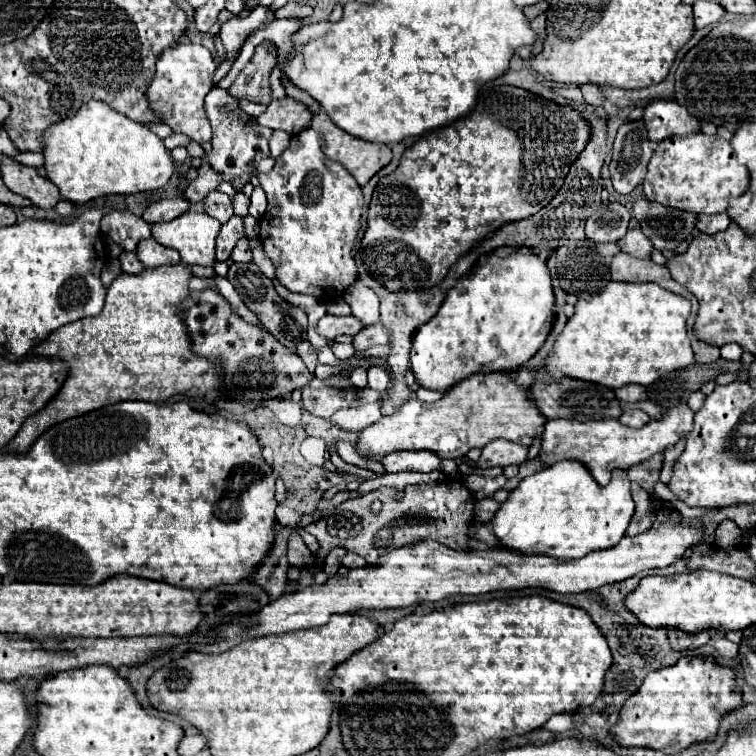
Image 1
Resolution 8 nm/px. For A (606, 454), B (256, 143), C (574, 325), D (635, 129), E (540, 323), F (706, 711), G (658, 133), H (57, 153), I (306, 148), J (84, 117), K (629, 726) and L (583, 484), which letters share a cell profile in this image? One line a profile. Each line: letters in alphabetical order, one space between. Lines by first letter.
A
B
C
D
E
F K
G
H J
I
L

